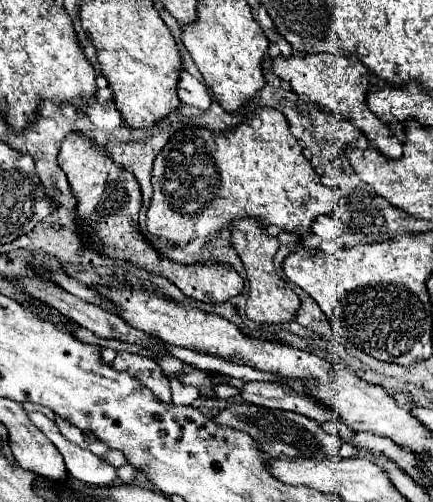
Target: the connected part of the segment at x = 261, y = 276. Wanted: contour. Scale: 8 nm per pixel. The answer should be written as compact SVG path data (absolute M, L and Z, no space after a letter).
M243 217L239 221L233 221L231 225L231 243L237 249L237 255L241 257L247 279L249 279L249 299L247 299L247 317L255 323L285 323L293 321L295 313L301 305L295 291L275 273L273 267L273 255L279 249L279 239L267 233L267 227L261 221L255 221L255 217Z

